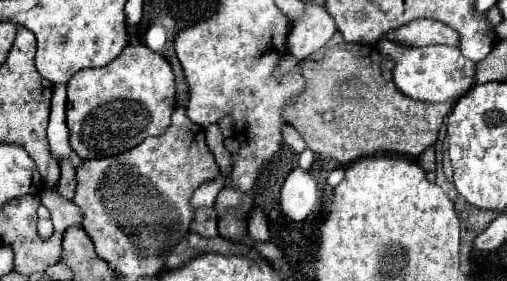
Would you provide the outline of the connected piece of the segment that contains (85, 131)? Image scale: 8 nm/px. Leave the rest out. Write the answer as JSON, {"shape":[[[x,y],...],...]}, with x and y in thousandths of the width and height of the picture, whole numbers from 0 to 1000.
{"shape":[[[252,153],[225,224],[213,224],[209,238],[154,253],[130,310],[138,523],[158,566],[221,559],[268,523],[288,488],[320,480],[347,388],[339,238],[316,189],[284,153]]]}

